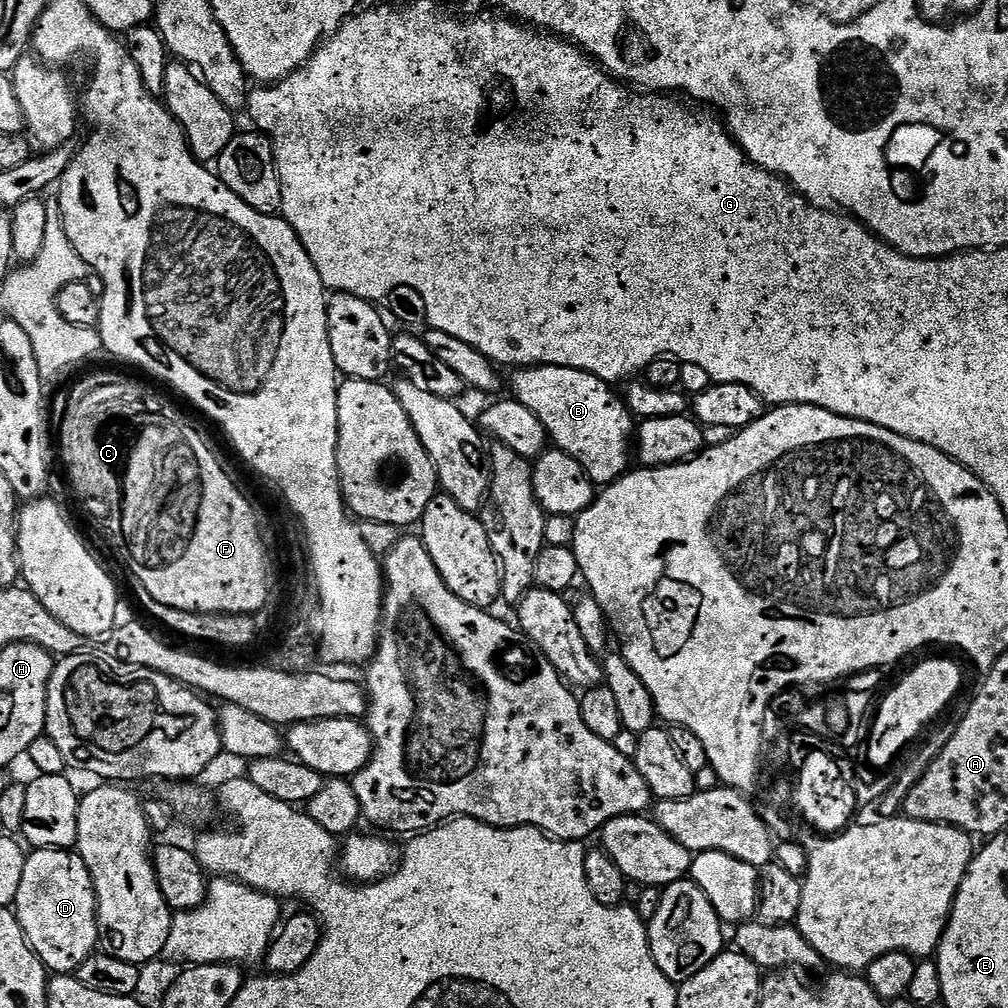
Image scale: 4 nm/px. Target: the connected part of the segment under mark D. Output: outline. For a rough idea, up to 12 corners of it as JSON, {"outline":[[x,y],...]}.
{"outline":[[27,853],[14,905],[52,974],[97,951],[80,853]]}

